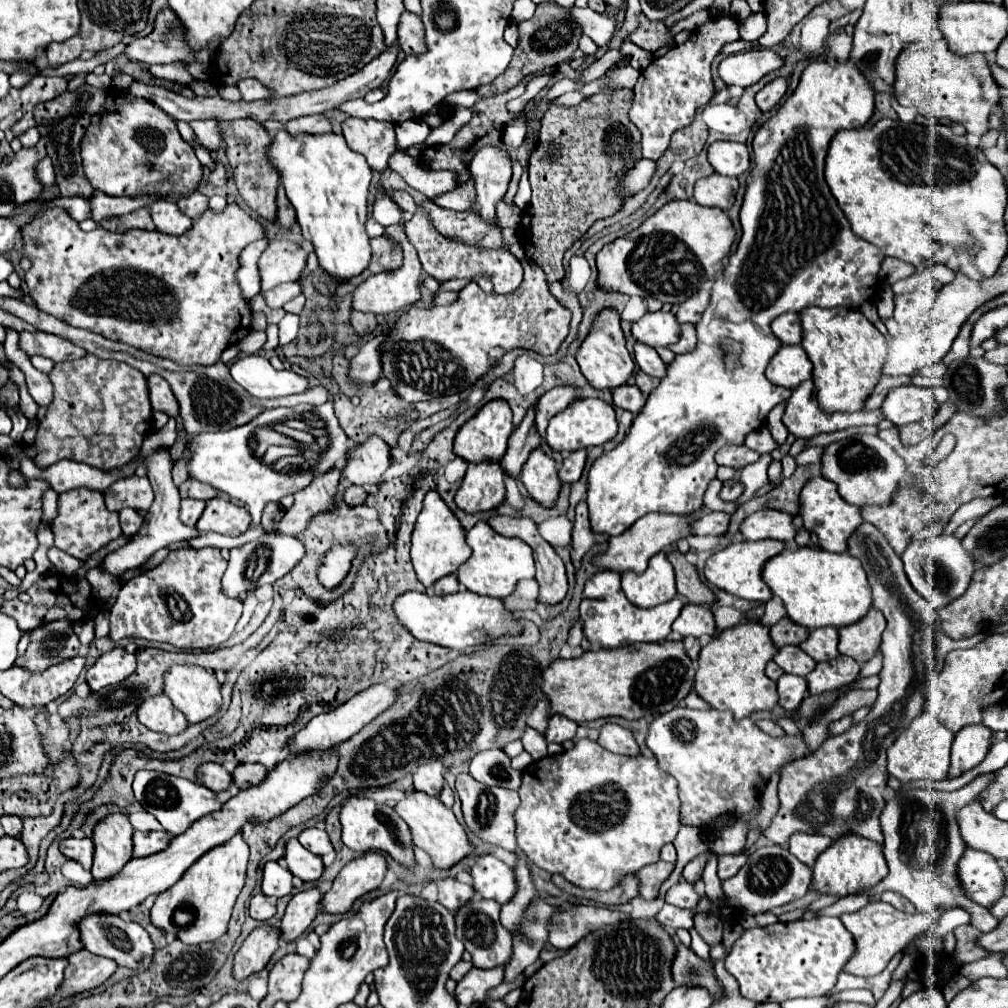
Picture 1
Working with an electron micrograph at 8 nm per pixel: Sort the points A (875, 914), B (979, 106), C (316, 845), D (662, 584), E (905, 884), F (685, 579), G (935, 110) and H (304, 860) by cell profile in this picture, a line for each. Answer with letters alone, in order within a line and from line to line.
A
B G
C
D
E
F
H

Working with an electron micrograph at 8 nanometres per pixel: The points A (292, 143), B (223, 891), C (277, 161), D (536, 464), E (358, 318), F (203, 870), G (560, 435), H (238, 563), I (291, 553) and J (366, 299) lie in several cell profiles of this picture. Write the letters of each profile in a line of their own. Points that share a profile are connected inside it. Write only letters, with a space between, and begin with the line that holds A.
A C
B F
D
E
G
H I
J

